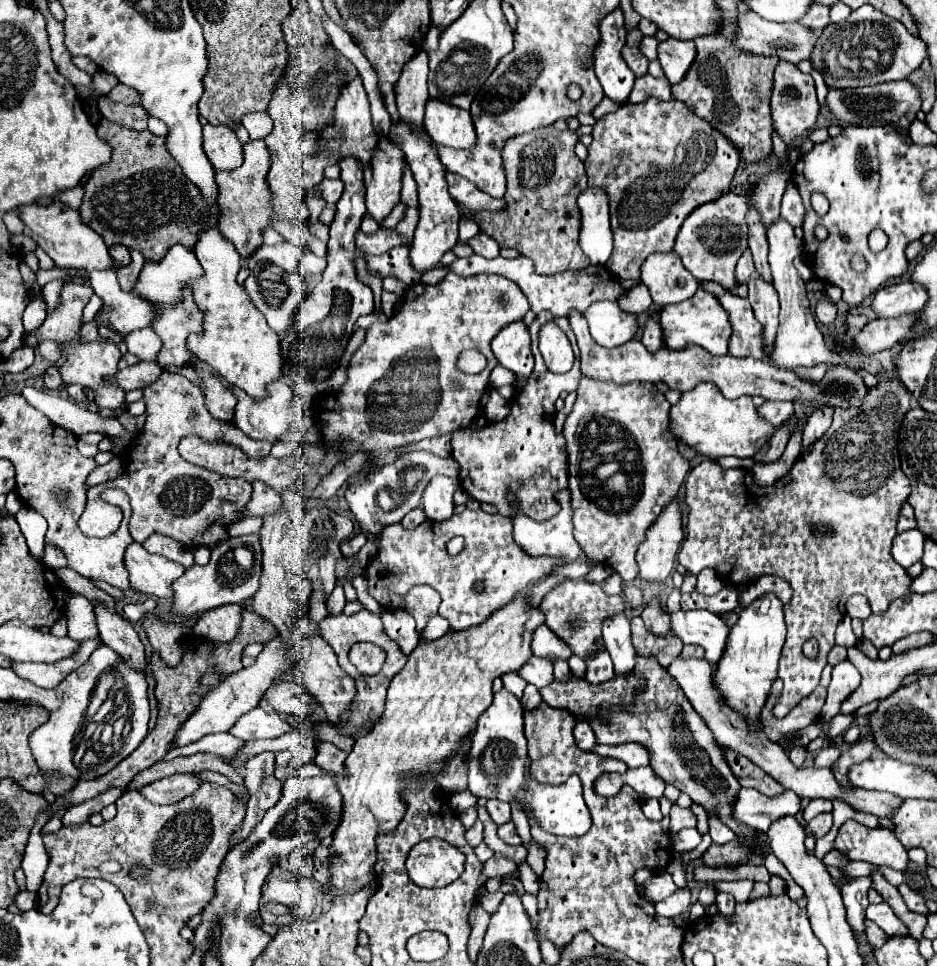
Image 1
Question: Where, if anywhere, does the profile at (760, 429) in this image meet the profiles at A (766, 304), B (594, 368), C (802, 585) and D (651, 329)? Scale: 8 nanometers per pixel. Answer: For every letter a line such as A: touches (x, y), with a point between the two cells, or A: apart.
A: apart
B: touches (718, 390)
C: touches (708, 457)
D: apart

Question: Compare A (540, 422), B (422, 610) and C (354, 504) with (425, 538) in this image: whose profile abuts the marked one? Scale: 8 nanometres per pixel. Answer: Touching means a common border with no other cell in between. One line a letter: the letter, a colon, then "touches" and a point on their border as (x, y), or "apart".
A: touches (504, 515)
B: touches (423, 585)
C: touches (388, 525)

